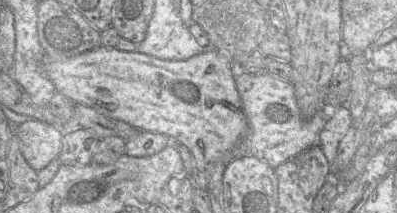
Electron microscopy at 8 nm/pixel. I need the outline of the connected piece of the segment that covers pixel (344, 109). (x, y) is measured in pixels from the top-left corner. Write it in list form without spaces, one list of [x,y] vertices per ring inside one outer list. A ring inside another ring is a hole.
[[[347,105],[334,107],[327,115],[327,122],[319,134],[317,143],[331,165],[336,158],[341,139],[352,125],[352,118]]]

